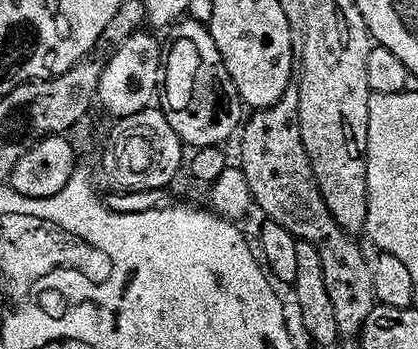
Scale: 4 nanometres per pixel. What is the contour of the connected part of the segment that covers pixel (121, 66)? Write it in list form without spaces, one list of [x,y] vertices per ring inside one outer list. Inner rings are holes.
[[[139,31],[130,41],[119,44],[117,51],[108,60],[103,71],[102,81],[99,83],[98,101],[105,111],[123,119],[149,108],[153,104],[153,97],[159,92],[162,83],[162,68],[164,64],[163,46],[148,34]]]

